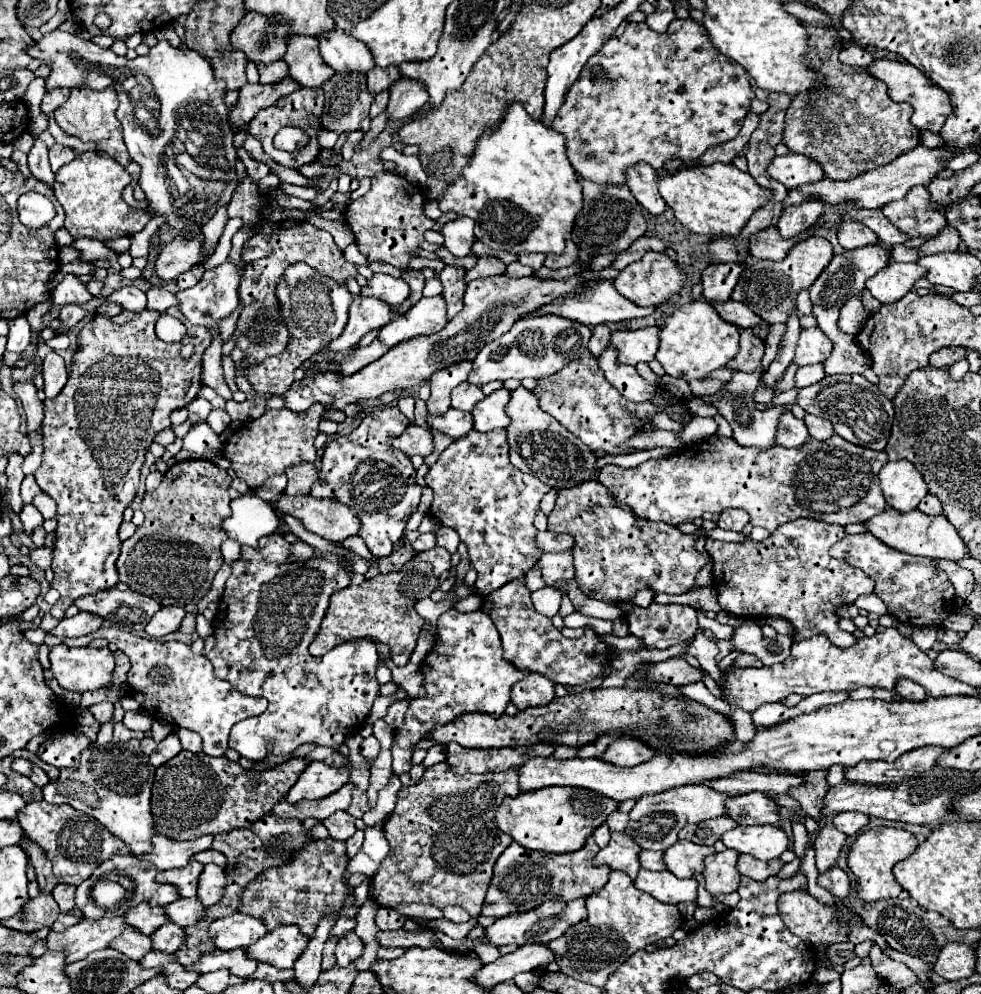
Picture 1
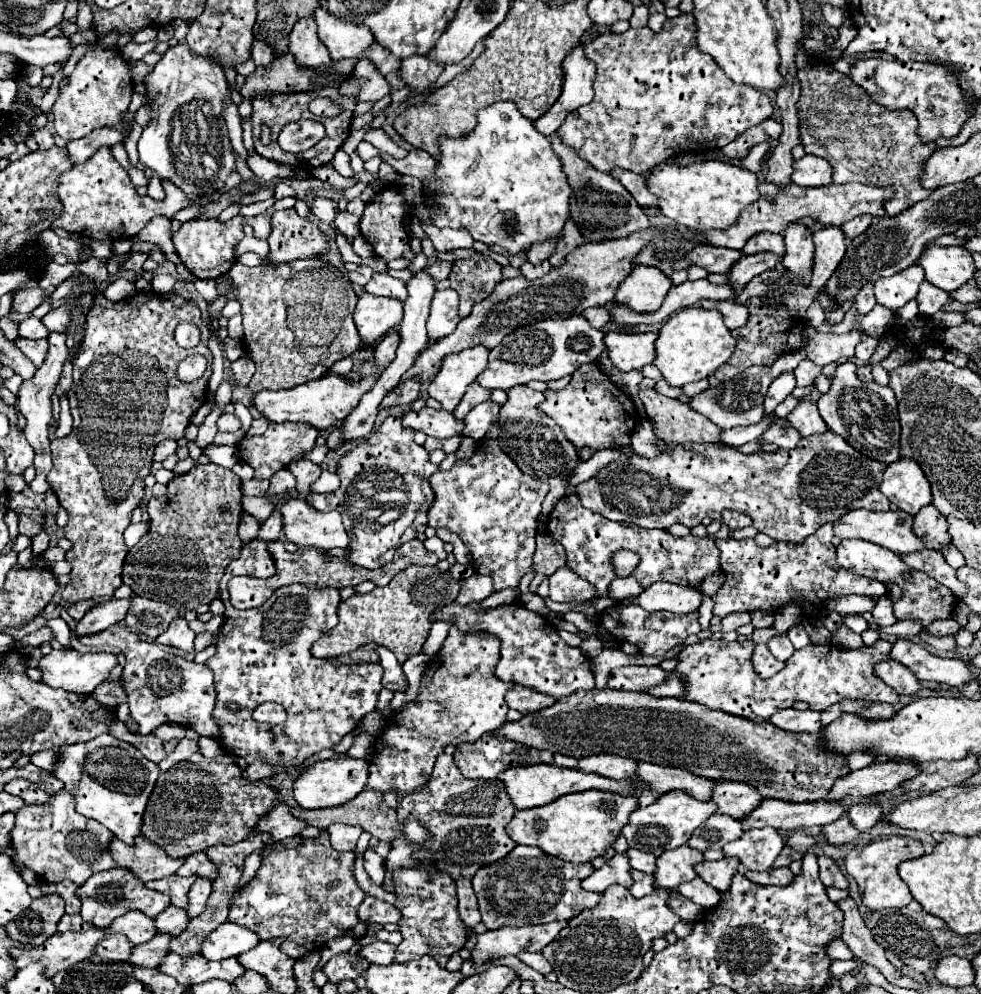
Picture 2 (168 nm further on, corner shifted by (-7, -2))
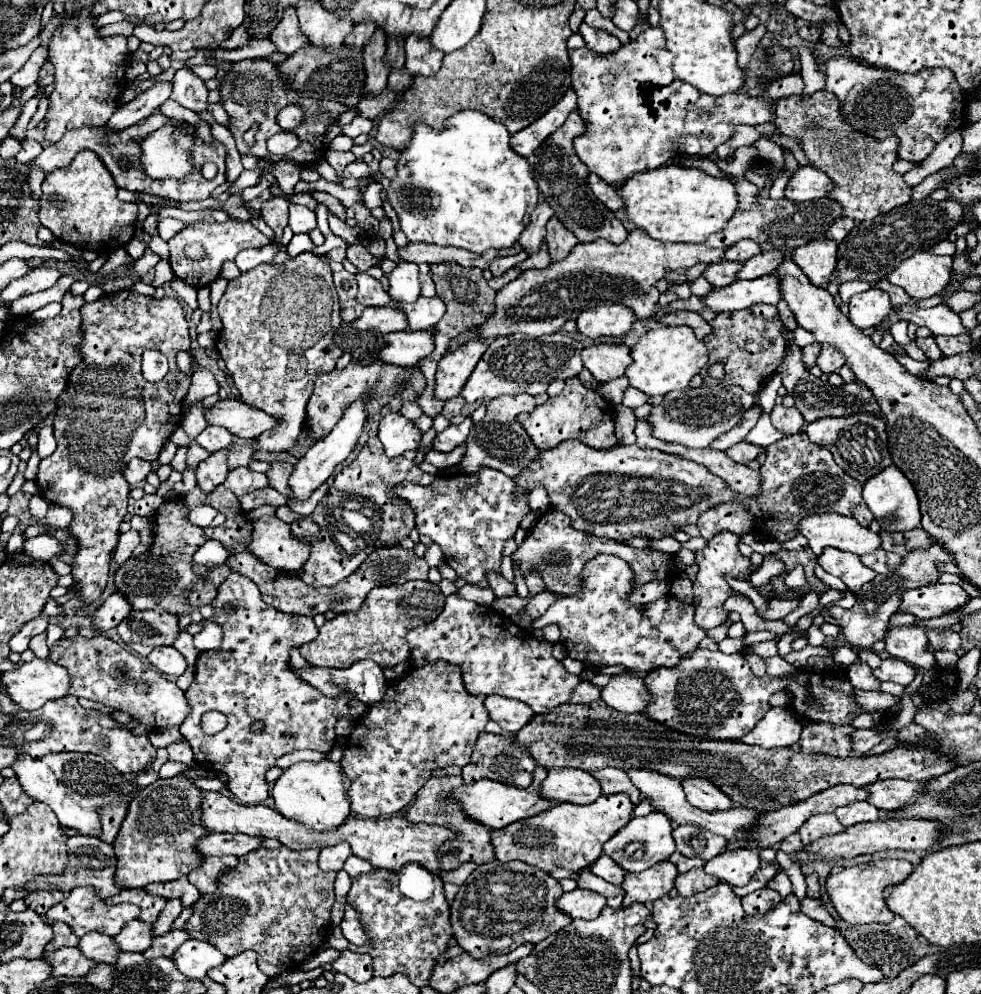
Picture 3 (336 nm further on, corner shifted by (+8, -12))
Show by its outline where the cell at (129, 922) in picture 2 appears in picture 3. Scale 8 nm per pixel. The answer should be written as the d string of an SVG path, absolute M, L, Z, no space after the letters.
M88 933L80 939L78 949L84 953L84 957L96 961L96 963L108 963L112 965L118 959L118 947L112 937L106 937L104 933Z

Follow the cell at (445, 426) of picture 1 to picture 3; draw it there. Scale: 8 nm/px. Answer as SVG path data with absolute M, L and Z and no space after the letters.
M388 413L378 427L378 439L384 445L388 457L398 457L408 449L418 449L422 433L402 413Z

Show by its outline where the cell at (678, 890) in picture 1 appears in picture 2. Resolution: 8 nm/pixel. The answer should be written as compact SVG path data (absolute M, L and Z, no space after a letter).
M631 871L633 875L633 885L631 885L631 895L633 897L645 897L649 893L655 891L655 881L653 881L653 875L647 875L643 871Z

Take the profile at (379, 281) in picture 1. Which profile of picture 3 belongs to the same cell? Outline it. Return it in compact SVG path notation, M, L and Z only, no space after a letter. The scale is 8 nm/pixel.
M358 283L358 295L356 295L358 303L362 303L364 307L374 305L388 305L392 299L388 297L388 293L382 289L380 283Z

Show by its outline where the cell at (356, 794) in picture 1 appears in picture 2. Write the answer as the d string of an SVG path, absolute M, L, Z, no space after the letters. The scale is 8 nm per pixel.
M365 787L355 799L351 799L351 801L347 801L347 803L343 803L343 807L331 807L331 809L311 809L311 811L307 811L307 809L301 809L299 805L297 807L293 807L291 809L293 811L293 815L295 817L299 817L299 819L305 819L309 825L313 825L313 827L319 827L319 829L327 829L331 823L345 823L345 825L359 825L359 827L363 827L365 831L369 831L373 837L377 837L377 839L381 839L381 841L393 841L395 837L399 837L399 835L405 835L411 843L417 843L417 841L425 841L429 835L427 835L427 831L415 821L415 819L407 819L405 821L405 827L401 827L399 825L399 821L397 821L397 813L395 813L395 809L391 809L391 807L387 807L387 803L383 801L383 793L381 791L375 791L375 789L371 789L371 787Z

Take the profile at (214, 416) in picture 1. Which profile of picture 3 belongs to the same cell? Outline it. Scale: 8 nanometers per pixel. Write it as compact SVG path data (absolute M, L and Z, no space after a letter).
M208 425L208 427L196 437L196 443L198 443L200 447L204 447L208 453L226 449L232 441L234 441L234 437L232 437L224 427L214 427L214 425Z

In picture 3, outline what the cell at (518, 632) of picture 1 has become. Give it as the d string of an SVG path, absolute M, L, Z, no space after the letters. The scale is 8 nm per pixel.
M448 595L444 611L428 625L416 627L408 633L410 643L410 663L414 667L424 667L426 663L446 661L462 669L462 681L472 695L502 695L510 699L518 699L526 703L536 715L550 713L556 705L566 703L572 695L572 689L582 681L578 675L570 675L560 661L552 657L552 645L548 641L538 641L530 631L508 621L506 615L492 611L490 607L476 605L474 601L466 601L458 595Z

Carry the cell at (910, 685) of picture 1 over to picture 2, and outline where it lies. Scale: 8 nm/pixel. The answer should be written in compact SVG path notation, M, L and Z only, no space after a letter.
M883 661L875 665L875 675L893 687L899 695L915 695L921 691L921 681L915 679L915 675L911 675L911 671L901 663Z

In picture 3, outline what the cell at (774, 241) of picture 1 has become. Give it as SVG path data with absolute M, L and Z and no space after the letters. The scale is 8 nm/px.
M744 239L744 241L738 241L736 245L728 247L728 251L724 253L724 259L728 261L748 261L750 257L758 255L760 253L760 245L756 241L750 241L750 239Z

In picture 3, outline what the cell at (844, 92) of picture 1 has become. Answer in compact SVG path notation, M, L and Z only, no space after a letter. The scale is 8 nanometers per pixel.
M818 91L810 99L788 97L780 99L776 105L776 127L782 135L796 139L812 161L814 167L824 171L834 183L834 191L828 193L830 199L840 201L842 213L854 221L874 219L876 215L888 213L894 207L906 205L910 201L912 189L904 183L902 175L894 173L892 165L898 159L898 139L888 137L884 141L876 141L868 135L862 135L848 127L840 117L840 101L836 95L828 91Z

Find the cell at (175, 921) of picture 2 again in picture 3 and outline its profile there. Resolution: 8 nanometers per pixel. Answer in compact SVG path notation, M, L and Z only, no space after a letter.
M128 921L124 929L114 937L116 945L120 951L130 951L130 953L142 953L152 945L152 933L150 925L142 921Z

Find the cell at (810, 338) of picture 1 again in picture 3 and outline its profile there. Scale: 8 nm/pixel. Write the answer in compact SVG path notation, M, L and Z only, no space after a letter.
M822 345L820 357L816 365L822 369L822 373L834 373L844 365L844 355L838 349L832 349L832 345Z

